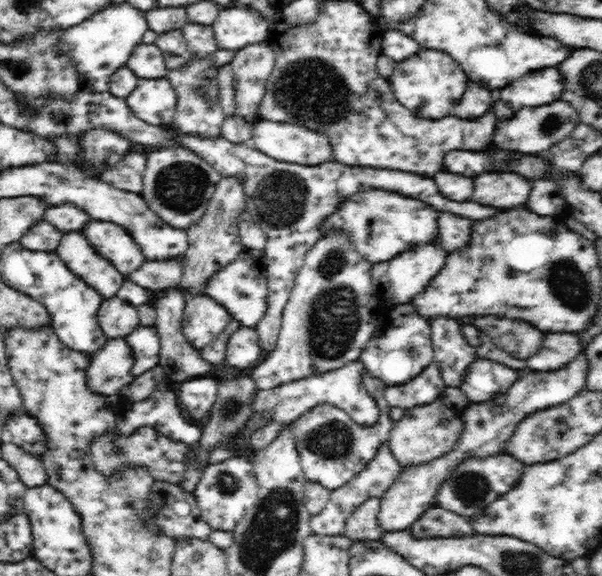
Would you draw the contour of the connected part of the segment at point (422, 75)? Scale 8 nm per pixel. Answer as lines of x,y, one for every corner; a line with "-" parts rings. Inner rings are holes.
424,48
414,56
397,62
387,80
402,106
407,107
420,118
430,120
454,115
455,108
470,82
468,75
451,55
441,50

